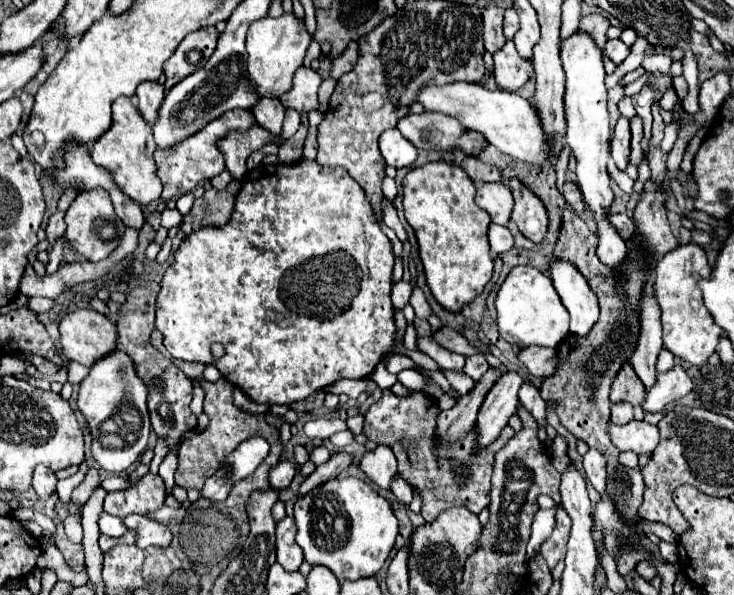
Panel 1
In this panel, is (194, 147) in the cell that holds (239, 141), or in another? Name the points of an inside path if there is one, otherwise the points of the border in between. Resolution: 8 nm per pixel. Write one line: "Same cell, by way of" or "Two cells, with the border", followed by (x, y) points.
Two cells, with the border (225, 163), (224, 156), (221, 154), (220, 149), (218, 149), (218, 143), (220, 143), (221, 138), (226, 136), (228, 131), (246, 132), (252, 126)

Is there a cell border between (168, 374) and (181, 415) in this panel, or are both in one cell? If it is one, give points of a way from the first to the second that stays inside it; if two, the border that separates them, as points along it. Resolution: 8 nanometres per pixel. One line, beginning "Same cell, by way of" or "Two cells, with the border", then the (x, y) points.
Same cell, by way of (179, 394), (180, 404)

